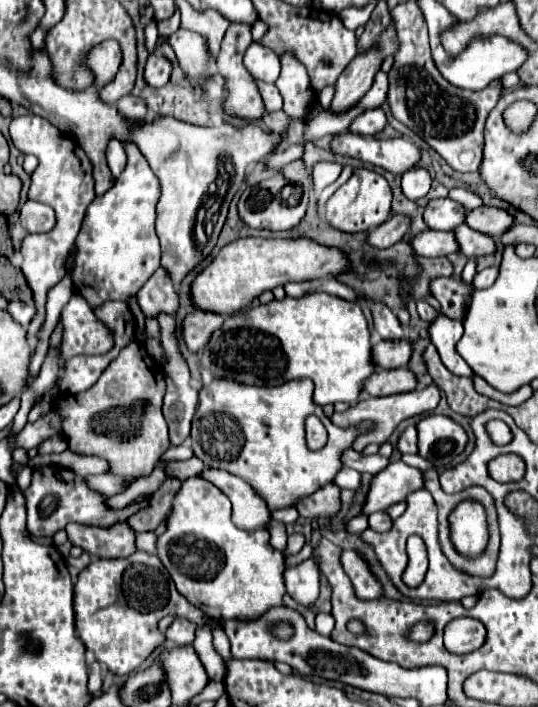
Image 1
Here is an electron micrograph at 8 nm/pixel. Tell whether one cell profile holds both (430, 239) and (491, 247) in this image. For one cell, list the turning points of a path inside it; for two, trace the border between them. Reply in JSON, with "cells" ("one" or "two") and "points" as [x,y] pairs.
{"cells":"two","points":[[456,231],[457,242],[460,244],[460,252]]}

